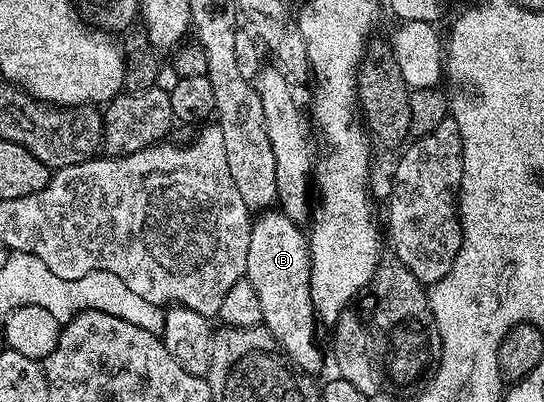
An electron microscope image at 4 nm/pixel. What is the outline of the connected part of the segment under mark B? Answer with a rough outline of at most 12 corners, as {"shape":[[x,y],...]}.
{"shape":[[280,211],[253,221],[245,277],[262,322],[317,375],[309,242]]}

